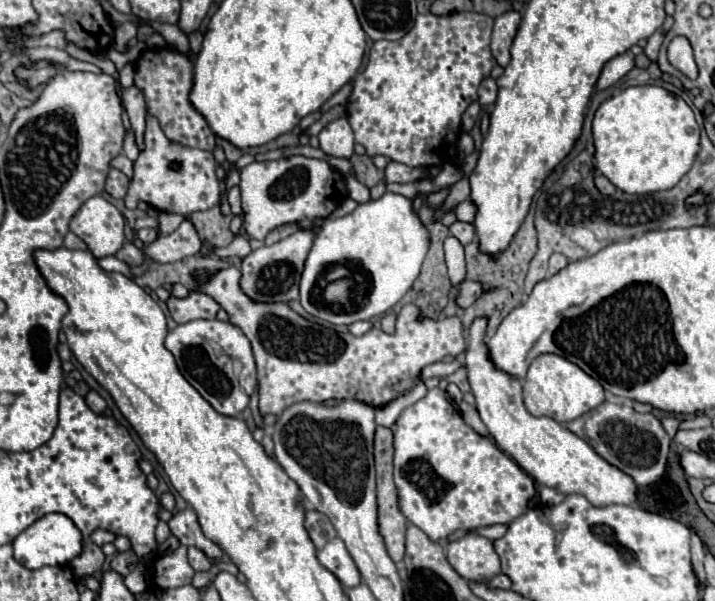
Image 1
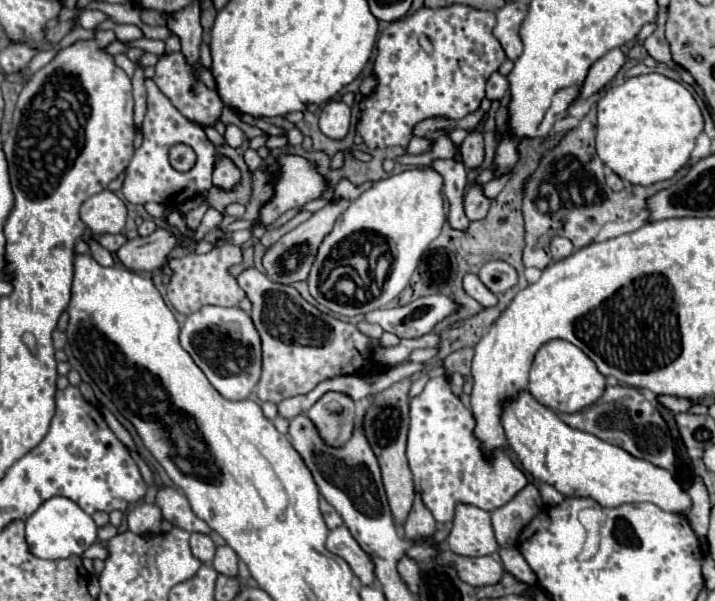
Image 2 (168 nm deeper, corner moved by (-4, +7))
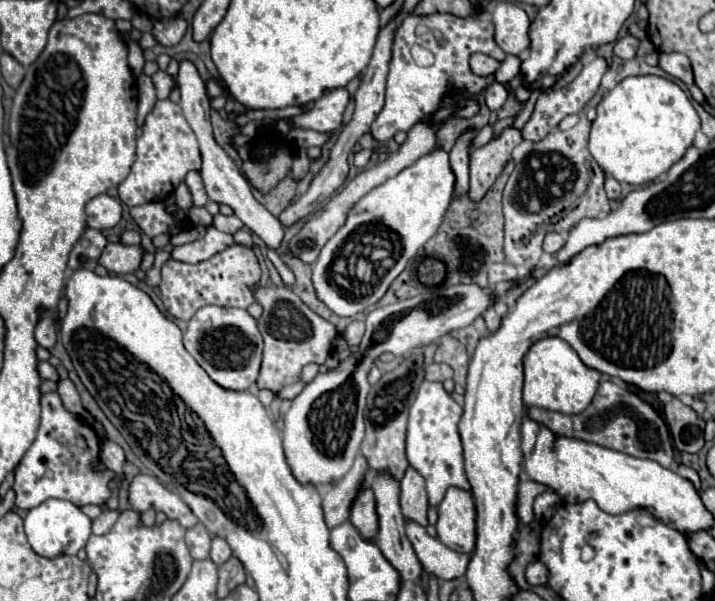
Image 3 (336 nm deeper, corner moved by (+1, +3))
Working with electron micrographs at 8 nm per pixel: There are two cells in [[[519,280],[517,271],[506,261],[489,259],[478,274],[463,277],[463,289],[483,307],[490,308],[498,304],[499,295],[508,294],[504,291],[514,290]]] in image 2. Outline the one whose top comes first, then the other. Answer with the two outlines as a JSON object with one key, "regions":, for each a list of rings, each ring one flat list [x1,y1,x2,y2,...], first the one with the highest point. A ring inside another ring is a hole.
{"regions":[[[491,259,487,260,484,266,480,268,477,277,480,278,486,288,497,295,508,294,504,291,514,290,520,280,517,271,506,261]],[[466,274,463,277,463,289,485,308,494,307,499,302,499,295,486,288,477,274]]]}

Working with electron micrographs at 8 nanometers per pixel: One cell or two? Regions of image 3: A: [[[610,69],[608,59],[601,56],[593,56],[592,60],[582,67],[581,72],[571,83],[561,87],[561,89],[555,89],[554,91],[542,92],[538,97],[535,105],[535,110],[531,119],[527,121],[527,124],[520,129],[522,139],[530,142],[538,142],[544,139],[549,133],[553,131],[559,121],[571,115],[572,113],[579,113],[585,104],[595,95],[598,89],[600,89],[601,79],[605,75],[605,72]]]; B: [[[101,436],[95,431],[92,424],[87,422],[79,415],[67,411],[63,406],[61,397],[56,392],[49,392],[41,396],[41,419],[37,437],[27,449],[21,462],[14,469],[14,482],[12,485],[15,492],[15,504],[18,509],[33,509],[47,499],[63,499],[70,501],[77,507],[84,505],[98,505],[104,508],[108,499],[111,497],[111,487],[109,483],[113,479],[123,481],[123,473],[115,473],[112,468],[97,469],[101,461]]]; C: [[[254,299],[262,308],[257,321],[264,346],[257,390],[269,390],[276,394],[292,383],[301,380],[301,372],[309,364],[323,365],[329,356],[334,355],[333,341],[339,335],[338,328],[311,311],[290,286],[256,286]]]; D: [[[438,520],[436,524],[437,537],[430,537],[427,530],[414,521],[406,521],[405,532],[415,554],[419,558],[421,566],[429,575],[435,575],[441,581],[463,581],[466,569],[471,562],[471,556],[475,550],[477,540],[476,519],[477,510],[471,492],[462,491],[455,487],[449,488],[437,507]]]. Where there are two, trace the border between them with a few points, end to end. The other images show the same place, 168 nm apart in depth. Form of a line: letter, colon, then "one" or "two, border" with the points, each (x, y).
A: one
B: one
C: one
D: two, border (435, 537), (453, 550), (471, 554)

